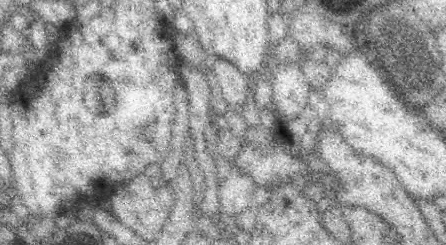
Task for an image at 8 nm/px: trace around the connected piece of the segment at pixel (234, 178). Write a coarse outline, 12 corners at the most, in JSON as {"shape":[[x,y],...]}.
{"shape":[[232,168],[221,179],[219,211],[236,214],[250,204],[256,184]]}

